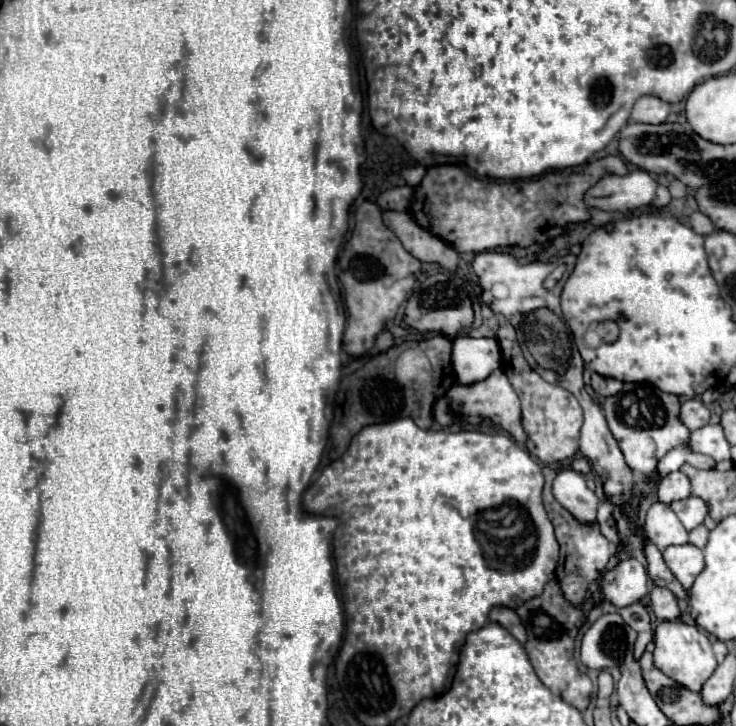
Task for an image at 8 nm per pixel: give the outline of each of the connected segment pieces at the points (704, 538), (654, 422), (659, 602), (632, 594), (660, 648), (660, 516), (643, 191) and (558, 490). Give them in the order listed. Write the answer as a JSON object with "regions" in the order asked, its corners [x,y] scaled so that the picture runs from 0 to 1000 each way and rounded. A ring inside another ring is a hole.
{"regions":[[[[948,725],[938,733],[938,749],[948,752],[948,755],[957,755],[962,747],[962,727],[959,725]]],[[[848,529],[848,534],[826,545],[821,554],[821,573],[826,579],[829,595],[837,603],[851,639],[861,650],[872,650],[878,656],[891,650],[897,631],[913,617],[935,609],[938,592],[924,581],[924,554],[916,543],[902,543],[886,529]]],[[[889,807],[883,815],[883,837],[897,854],[921,854],[927,846],[921,824],[908,810],[894,810],[894,807]]],[[[864,769],[845,771],[818,796],[818,821],[840,837],[870,829],[880,818],[878,782]]],[[[897,857],[891,862],[889,871],[889,915],[913,937],[918,937],[921,942],[951,953],[954,942],[967,931],[973,915],[973,906],[967,901],[967,884],[962,879],[962,873],[940,860],[932,857]]],[[[889,691],[878,708],[878,725],[875,736],[897,755],[905,758],[916,749],[932,749],[935,733],[916,708],[916,702],[908,694]]],[[[861,234],[851,242],[823,242],[796,264],[796,281],[804,287],[853,292],[880,284],[891,273],[891,248],[875,237]]],[[[758,650],[758,656],[753,658],[753,686],[764,694],[764,700],[780,705],[780,713],[791,716],[791,722],[810,719],[810,702],[815,689],[804,675],[799,675],[796,661],[788,650]]]]}

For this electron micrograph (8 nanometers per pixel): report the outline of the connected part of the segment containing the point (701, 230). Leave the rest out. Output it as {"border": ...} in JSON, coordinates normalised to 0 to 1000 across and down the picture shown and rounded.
{"border":[[[943,292],[940,300],[938,300],[938,309],[940,309],[940,314],[943,314],[948,322],[965,322],[965,320],[970,317],[965,300],[957,298],[954,292]]]}

